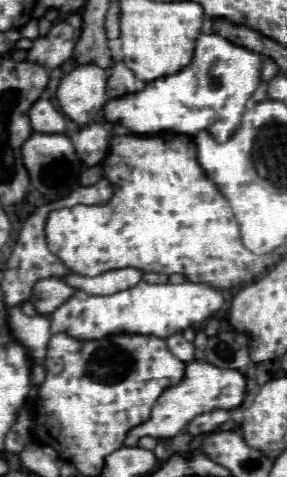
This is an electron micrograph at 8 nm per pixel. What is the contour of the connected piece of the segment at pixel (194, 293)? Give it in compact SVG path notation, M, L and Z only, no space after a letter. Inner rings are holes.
M139 281L135 287L107 297L75 291L75 295L51 315L51 331L67 333L75 339L101 339L113 333L139 333L165 339L173 333L185 331L189 325L211 319L223 307L223 303L223 291L219 287L191 281L185 281L181 285Z

